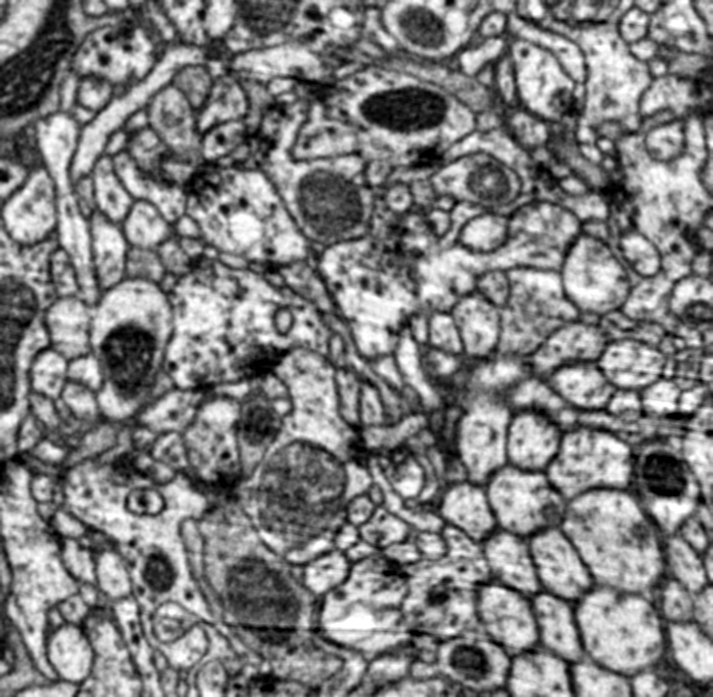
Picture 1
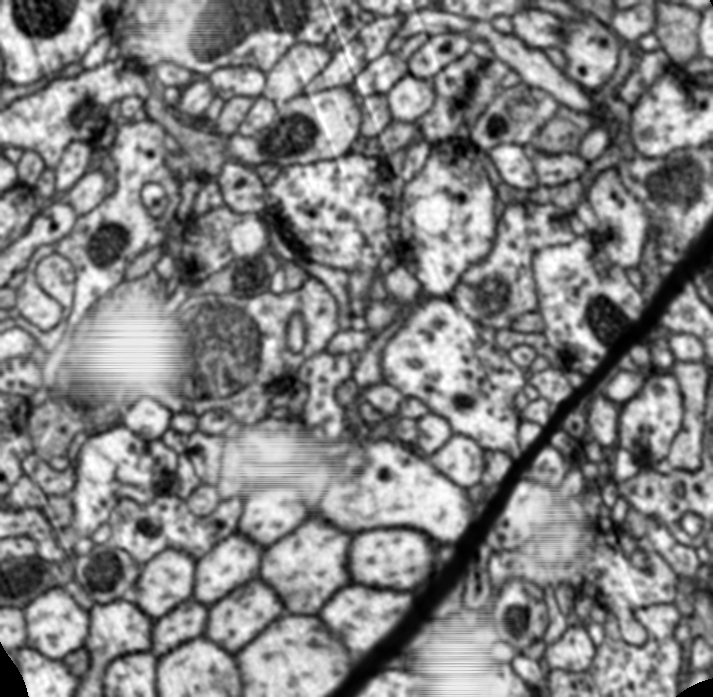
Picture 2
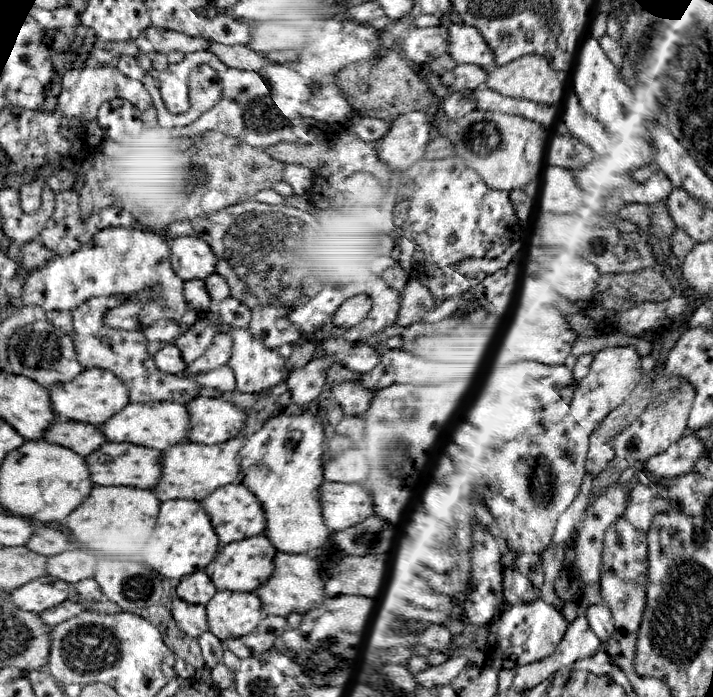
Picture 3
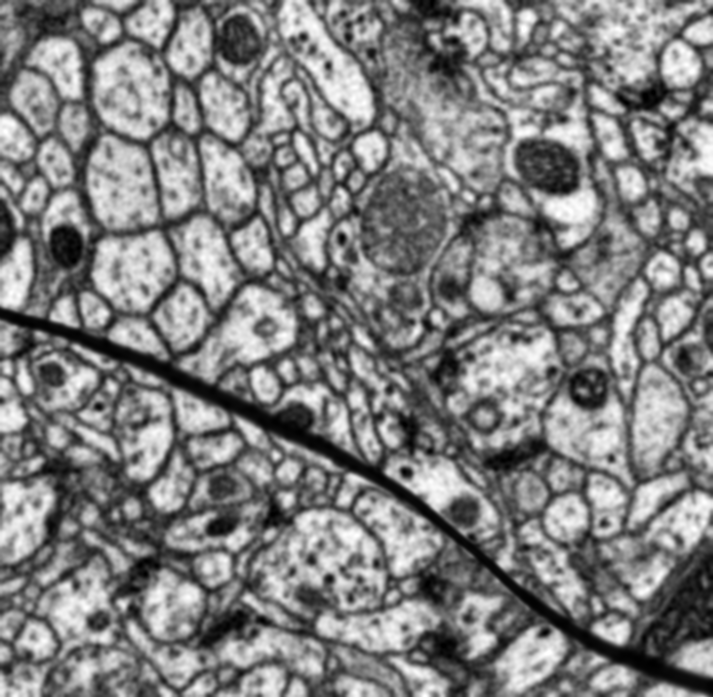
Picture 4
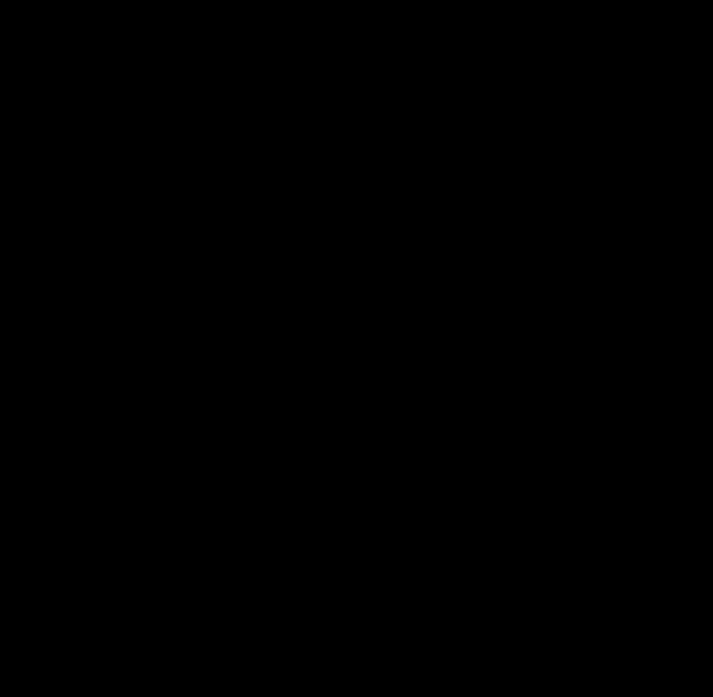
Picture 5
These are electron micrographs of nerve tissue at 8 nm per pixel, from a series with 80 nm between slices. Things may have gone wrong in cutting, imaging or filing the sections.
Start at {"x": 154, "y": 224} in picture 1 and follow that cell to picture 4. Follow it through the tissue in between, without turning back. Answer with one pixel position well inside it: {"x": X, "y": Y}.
{"x": 567, "y": 519}

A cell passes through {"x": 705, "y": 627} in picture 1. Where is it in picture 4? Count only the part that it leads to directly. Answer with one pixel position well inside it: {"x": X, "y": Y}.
{"x": 32, "y": 94}

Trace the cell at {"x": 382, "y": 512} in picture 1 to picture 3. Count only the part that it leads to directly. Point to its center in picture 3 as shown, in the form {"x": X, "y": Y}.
{"x": 196, "y": 341}

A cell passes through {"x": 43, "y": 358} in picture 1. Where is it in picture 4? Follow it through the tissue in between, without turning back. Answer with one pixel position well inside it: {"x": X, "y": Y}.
{"x": 676, "y": 313}

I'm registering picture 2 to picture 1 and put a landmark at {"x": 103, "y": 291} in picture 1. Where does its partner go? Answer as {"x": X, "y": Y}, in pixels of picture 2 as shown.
{"x": 334, "y": 90}

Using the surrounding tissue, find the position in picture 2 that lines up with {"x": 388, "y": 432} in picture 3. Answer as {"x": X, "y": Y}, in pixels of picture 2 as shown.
{"x": 424, "y": 387}

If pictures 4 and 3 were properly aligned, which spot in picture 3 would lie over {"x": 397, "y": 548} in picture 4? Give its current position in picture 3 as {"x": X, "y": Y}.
{"x": 530, "y": 349}

